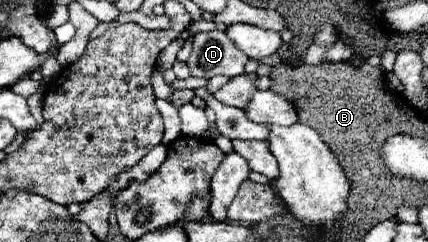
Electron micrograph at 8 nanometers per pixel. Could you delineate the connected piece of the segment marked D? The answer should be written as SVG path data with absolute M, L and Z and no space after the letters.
M224 31L196 33L192 39L192 55L188 67L194 77L212 79L214 75L236 77L244 71L248 57L224 35Z

